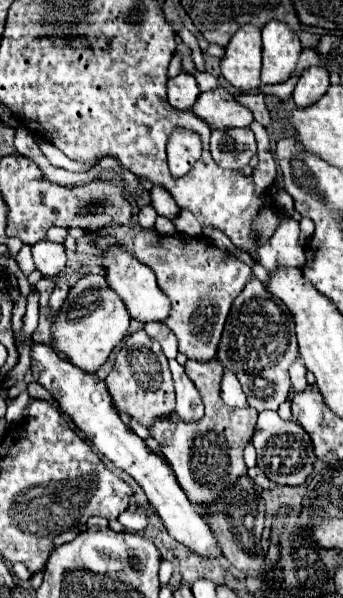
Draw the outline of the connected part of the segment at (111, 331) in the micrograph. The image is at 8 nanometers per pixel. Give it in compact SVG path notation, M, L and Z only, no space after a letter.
M82 276L68 292L52 328L52 344L78 368L96 374L96 370L106 362L114 346L126 336L130 316L120 296L106 284L104 276Z

